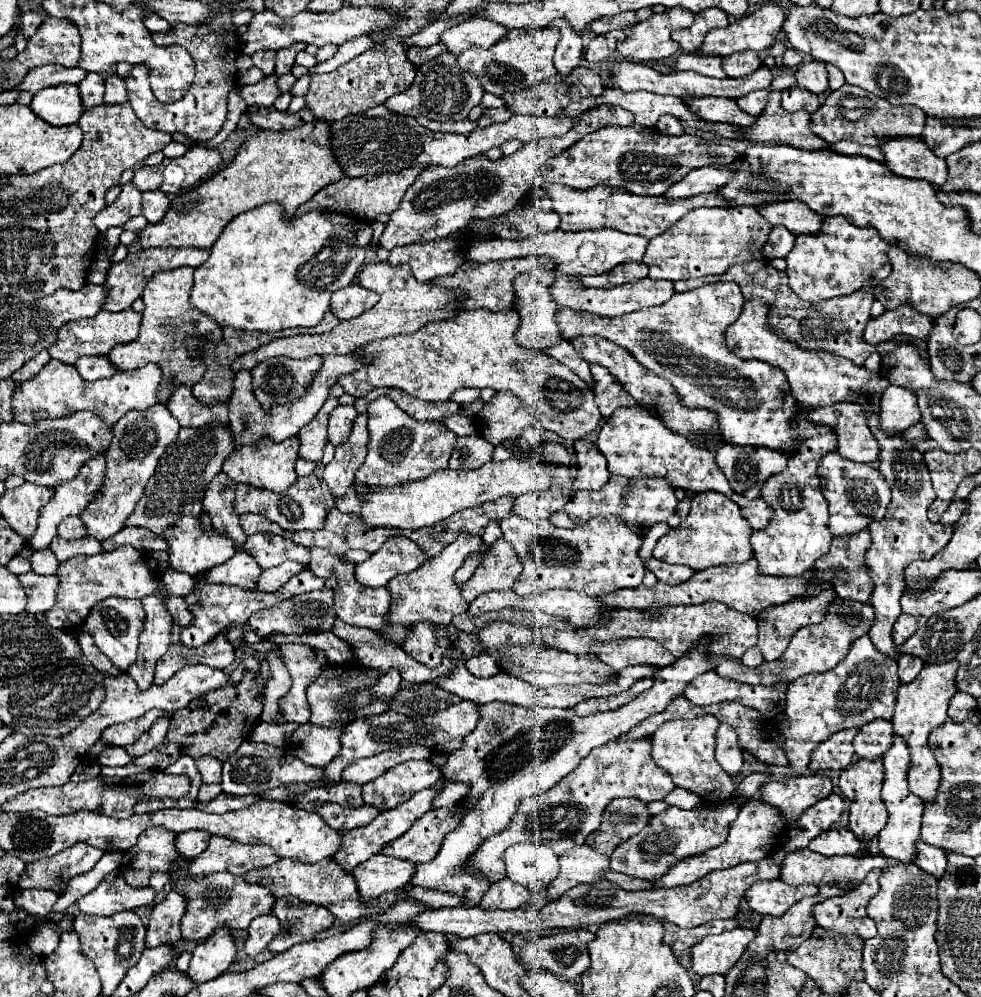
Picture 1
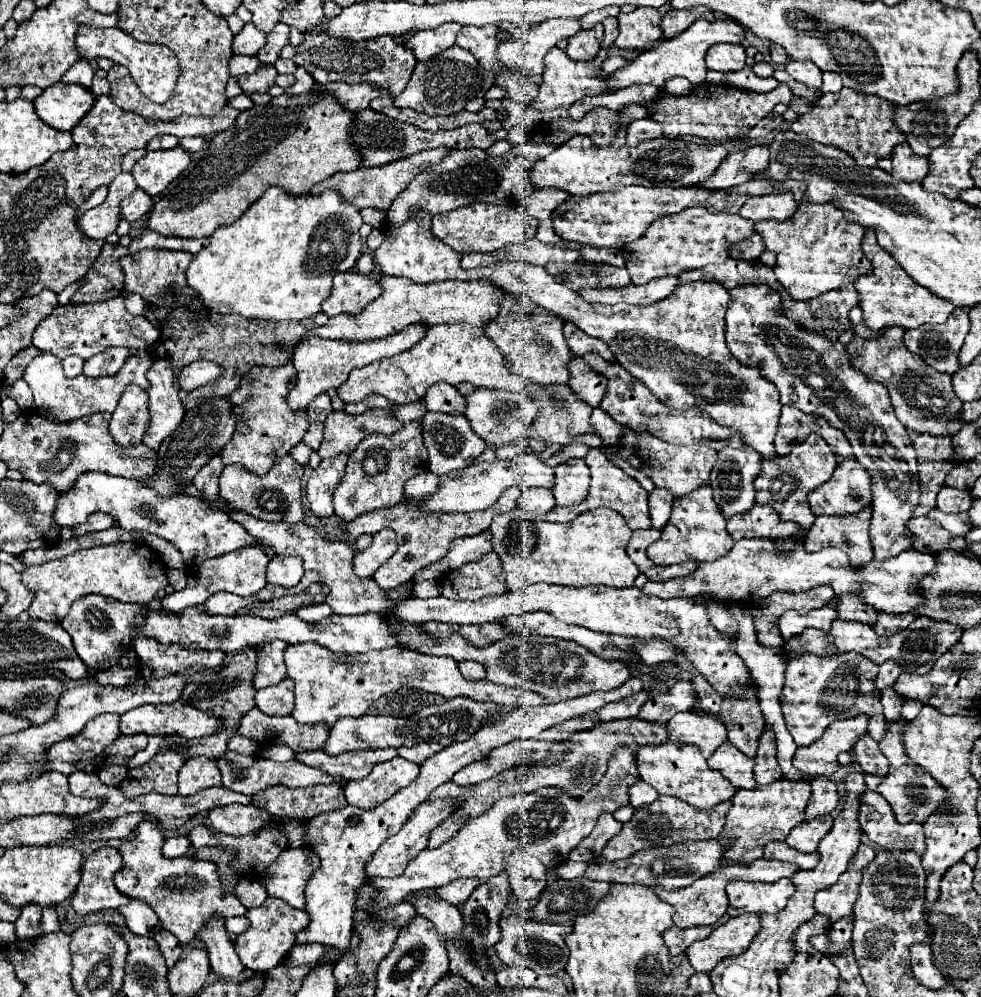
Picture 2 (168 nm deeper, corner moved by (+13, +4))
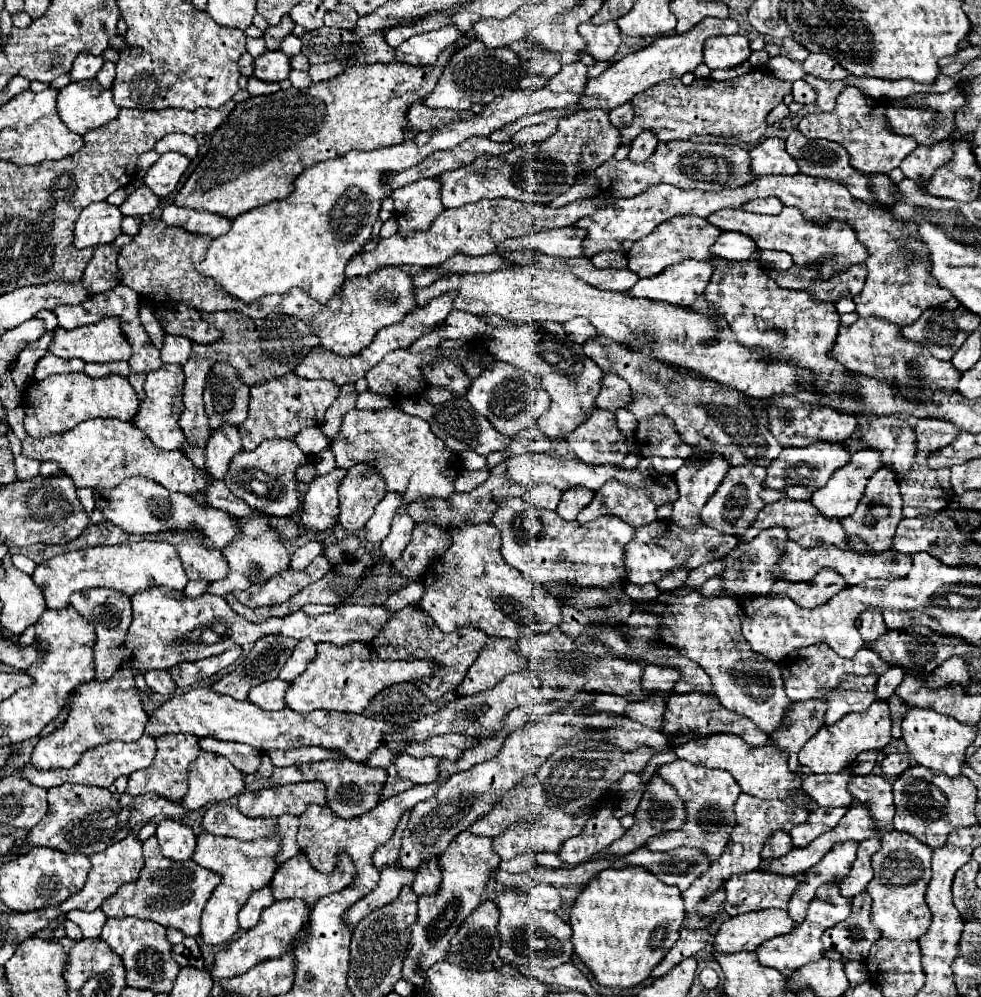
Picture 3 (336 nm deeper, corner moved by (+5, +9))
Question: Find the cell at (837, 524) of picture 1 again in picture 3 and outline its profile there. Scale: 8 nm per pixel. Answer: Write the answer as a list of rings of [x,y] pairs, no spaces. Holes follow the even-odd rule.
[[[858,450],[852,454],[852,460],[842,468],[842,470],[836,470],[830,478],[830,482],[824,486],[824,488],[818,488],[814,494],[812,494],[812,504],[822,512],[826,514],[826,518],[846,518],[850,514],[854,514],[862,494],[864,494],[864,488],[866,488],[866,482],[868,478],[878,470],[882,468],[882,460],[880,460],[880,454],[878,450]]]

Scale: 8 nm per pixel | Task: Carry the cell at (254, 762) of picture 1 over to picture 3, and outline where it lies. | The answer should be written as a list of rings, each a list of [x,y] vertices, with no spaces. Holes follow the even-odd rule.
[[[342,760],[342,762],[314,762],[314,764],[296,764],[288,768],[274,768],[274,774],[270,776],[270,784],[292,784],[292,782],[304,782],[304,780],[318,780],[326,786],[326,806],[334,810],[334,814],[342,820],[358,818],[366,812],[370,812],[380,802],[380,790],[382,784],[386,784],[388,772],[386,770],[374,770],[366,764]]]

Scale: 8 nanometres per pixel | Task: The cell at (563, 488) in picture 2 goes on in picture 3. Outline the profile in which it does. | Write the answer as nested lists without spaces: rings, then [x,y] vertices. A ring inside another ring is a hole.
[[[586,488],[566,490],[566,492],[562,494],[562,500],[560,500],[558,508],[556,508],[556,514],[558,514],[560,518],[572,522],[572,520],[576,520],[578,512],[592,502],[592,498],[594,498],[594,494],[592,494],[590,490],[586,490]]]

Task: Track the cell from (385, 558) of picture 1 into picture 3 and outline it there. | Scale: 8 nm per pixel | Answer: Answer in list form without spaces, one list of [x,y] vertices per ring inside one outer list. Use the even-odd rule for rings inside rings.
[[[398,514],[392,520],[392,530],[380,544],[380,552],[386,558],[386,562],[394,562],[402,554],[402,550],[408,546],[412,538],[414,526],[416,522],[408,514]]]

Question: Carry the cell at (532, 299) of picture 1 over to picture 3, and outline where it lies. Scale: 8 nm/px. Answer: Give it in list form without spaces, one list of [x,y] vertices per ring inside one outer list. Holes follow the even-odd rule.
[[[548,322],[546,332],[548,332],[548,338],[534,336],[534,330],[530,330],[530,336],[516,336],[514,328],[488,326],[486,348],[496,360],[514,364],[526,372],[538,372],[542,376],[542,388],[550,394],[552,404],[550,404],[550,410],[542,418],[538,418],[538,426],[550,440],[562,440],[566,438],[566,434],[578,428],[596,408],[596,396],[598,396],[604,372],[598,368],[596,362],[592,362],[582,352],[580,344],[574,344],[566,338],[562,324]]]

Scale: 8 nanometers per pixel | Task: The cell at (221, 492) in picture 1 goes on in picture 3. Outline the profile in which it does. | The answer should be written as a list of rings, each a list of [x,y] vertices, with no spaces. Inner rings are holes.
[[[220,426],[212,430],[212,436],[206,444],[206,466],[216,480],[222,480],[226,466],[234,454],[242,448],[238,426]]]

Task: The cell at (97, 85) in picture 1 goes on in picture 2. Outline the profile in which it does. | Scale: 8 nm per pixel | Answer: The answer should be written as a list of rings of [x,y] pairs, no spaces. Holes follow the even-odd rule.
[[[78,59],[78,61],[70,67],[70,71],[66,71],[66,75],[62,75],[62,81],[72,81],[72,83],[76,83],[76,85],[82,85],[82,87],[90,89],[92,75],[94,75],[94,71],[92,71],[90,63],[88,63],[86,59]]]

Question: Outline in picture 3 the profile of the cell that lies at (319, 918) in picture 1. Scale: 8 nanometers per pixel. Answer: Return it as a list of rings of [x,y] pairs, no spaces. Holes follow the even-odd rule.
[[[302,900],[274,902],[270,908],[266,908],[262,912],[260,922],[252,930],[244,932],[238,940],[232,940],[228,944],[228,948],[220,950],[214,956],[214,966],[210,970],[212,980],[234,978],[234,976],[240,976],[240,974],[248,972],[252,966],[256,966],[258,962],[266,960],[266,958],[280,958],[288,950],[288,946],[292,944],[292,940],[298,934],[298,930],[306,924],[308,914],[310,914],[310,910],[308,910],[308,906]]]

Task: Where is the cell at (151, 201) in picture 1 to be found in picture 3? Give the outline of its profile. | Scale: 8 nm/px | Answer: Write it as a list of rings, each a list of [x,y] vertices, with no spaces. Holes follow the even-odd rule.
[[[142,186],[138,190],[134,190],[126,200],[124,204],[120,206],[120,212],[124,216],[146,216],[150,212],[154,212],[160,204],[160,198],[152,194],[150,188]]]

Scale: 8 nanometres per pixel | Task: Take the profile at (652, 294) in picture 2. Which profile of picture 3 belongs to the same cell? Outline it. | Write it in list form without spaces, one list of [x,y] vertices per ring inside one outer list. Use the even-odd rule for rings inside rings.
[[[678,262],[666,268],[662,274],[640,280],[628,294],[650,300],[664,300],[676,306],[692,306],[704,292],[714,272],[712,262]]]

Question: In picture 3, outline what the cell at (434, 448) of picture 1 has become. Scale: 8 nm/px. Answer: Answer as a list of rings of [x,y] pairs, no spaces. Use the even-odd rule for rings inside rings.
[[[368,464],[352,466],[340,484],[340,516],[342,524],[350,532],[358,532],[372,518],[376,504],[386,496],[386,482],[378,478],[376,470]]]

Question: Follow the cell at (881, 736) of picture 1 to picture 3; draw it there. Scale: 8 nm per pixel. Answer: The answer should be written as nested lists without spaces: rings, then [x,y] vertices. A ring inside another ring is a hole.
[[[888,754],[884,760],[882,760],[882,774],[884,776],[900,776],[904,770],[910,768],[910,756],[908,754]]]

